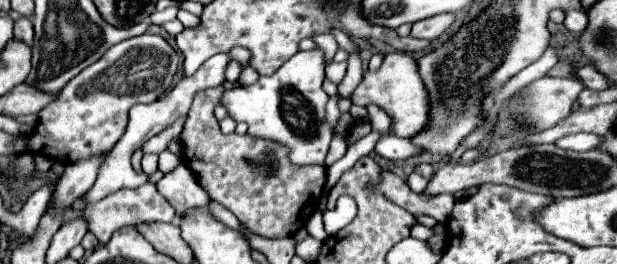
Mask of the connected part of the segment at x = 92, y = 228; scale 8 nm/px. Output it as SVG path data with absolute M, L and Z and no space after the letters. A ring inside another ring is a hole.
M142 185L136 189L120 189L96 203L86 203L84 197L78 197L62 213L62 223L74 221L74 219L84 219L88 223L88 231L94 233L102 245L106 245L110 241L112 233L122 227L136 227L140 223L156 223L156 221L174 223L174 221L178 221L178 215L172 209L172 205L158 193L156 185Z

